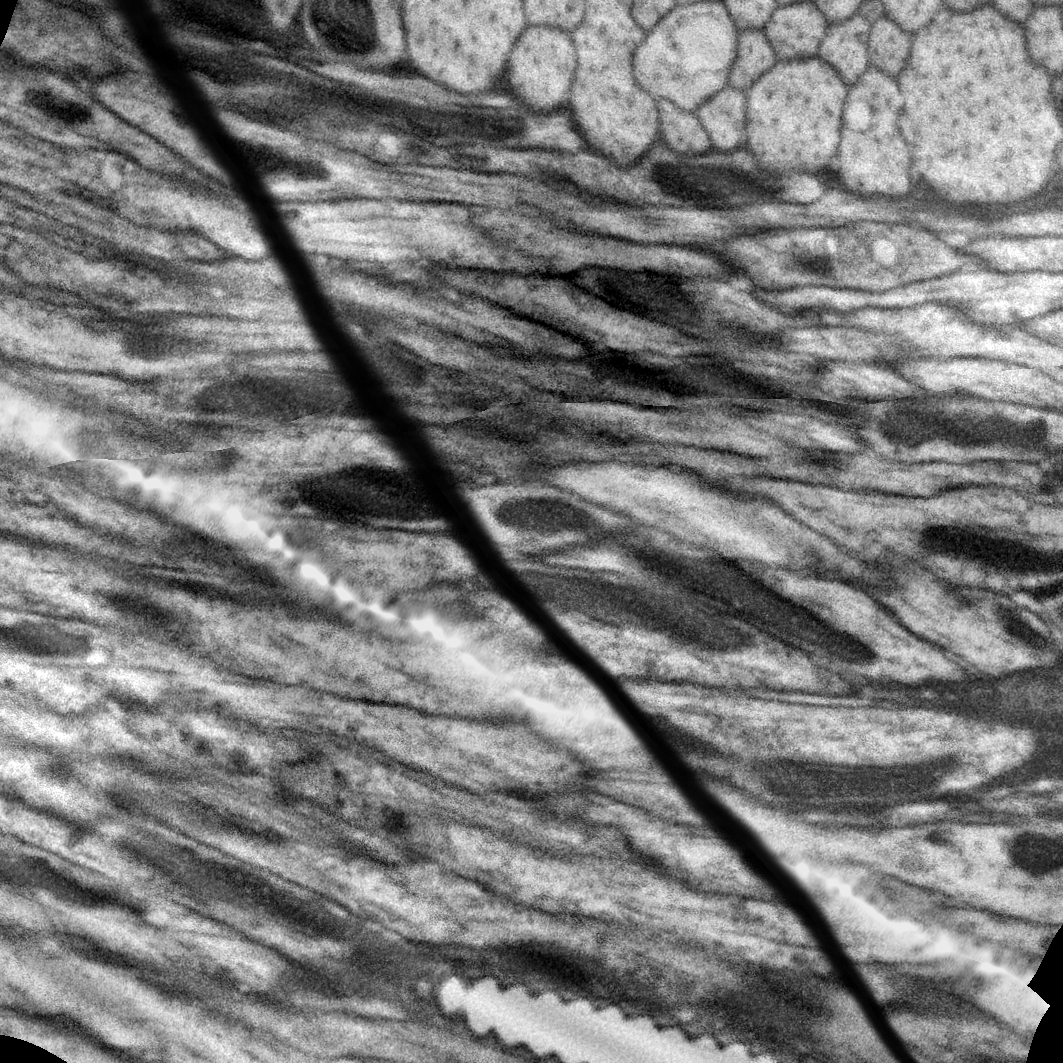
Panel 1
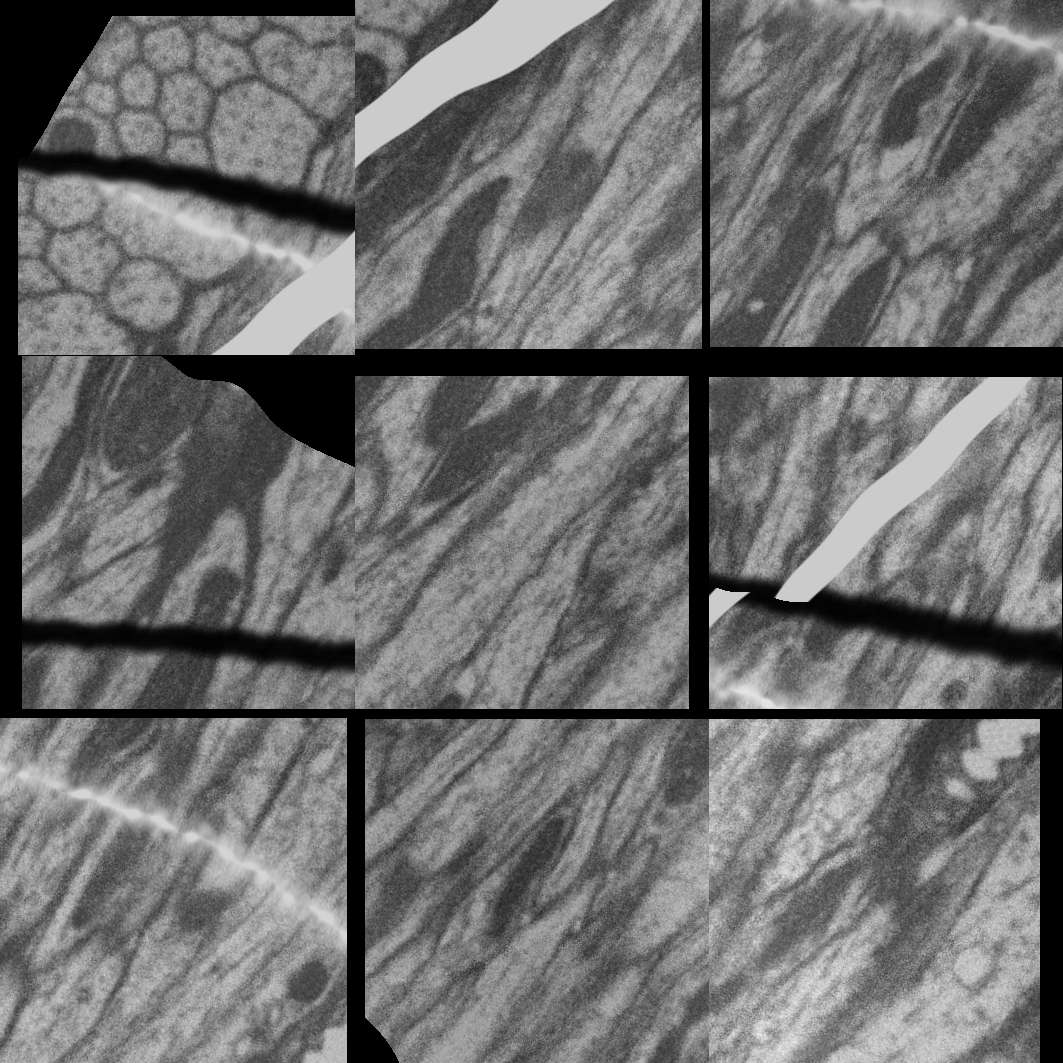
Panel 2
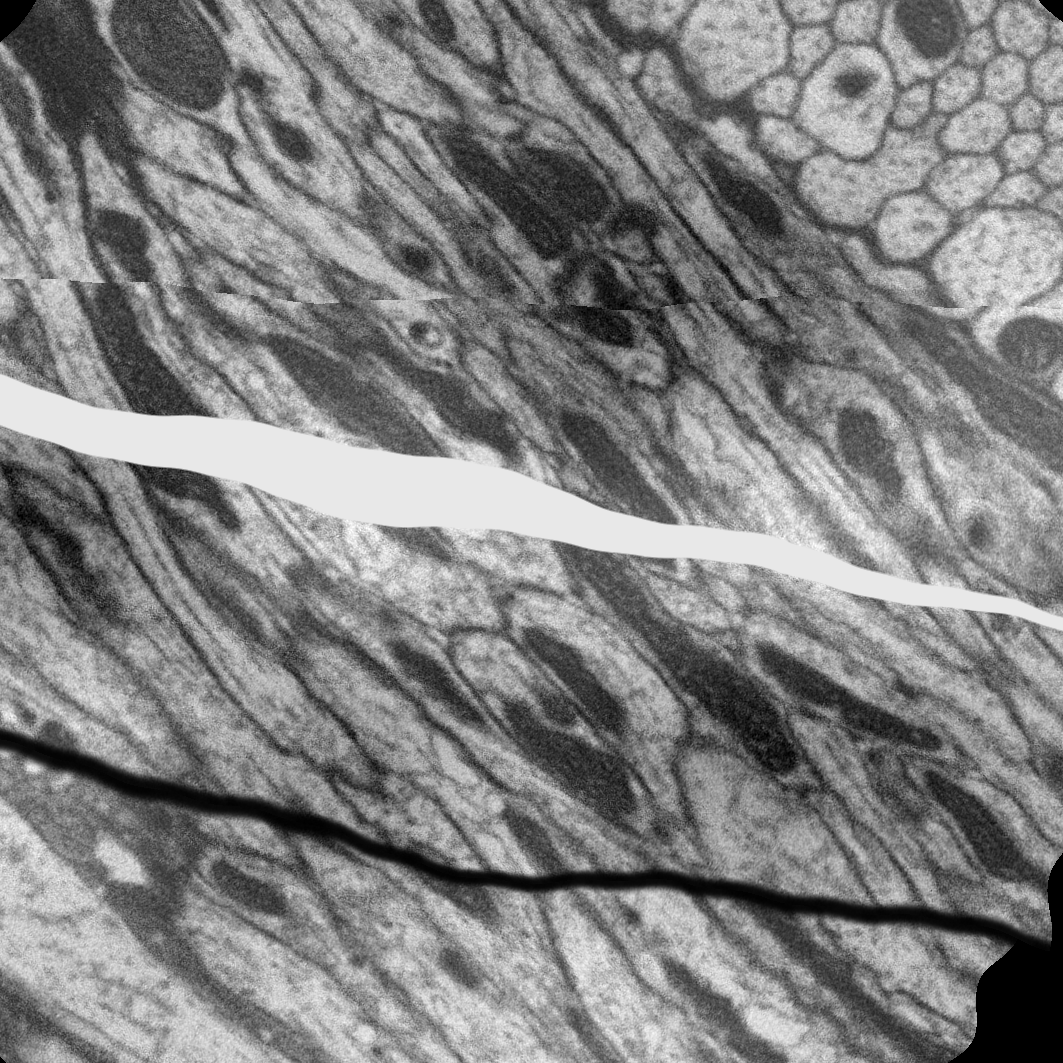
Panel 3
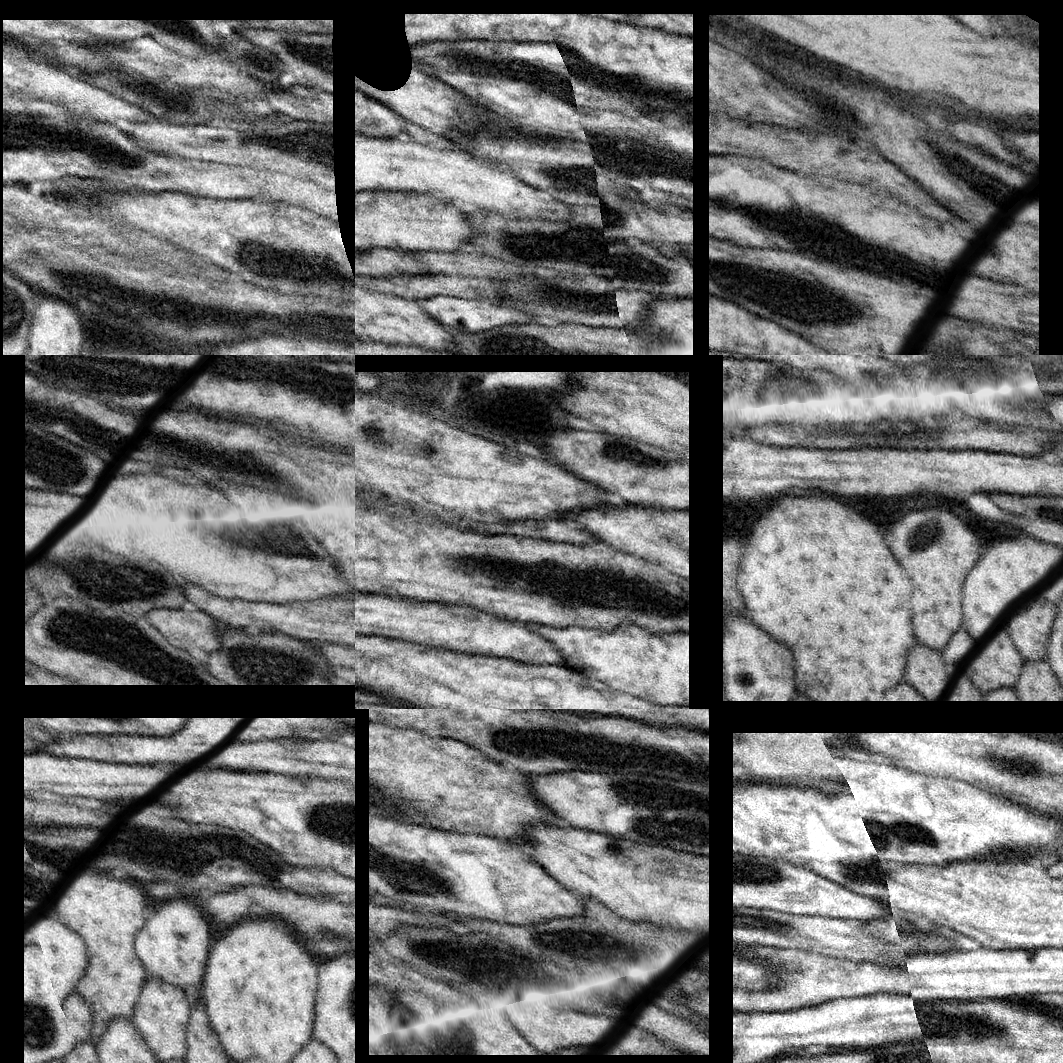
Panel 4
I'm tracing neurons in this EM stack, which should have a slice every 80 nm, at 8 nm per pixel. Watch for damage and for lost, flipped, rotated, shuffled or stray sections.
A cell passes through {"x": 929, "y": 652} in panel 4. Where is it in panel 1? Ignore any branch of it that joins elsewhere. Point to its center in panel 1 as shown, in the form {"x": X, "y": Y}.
{"x": 888, "y": 48}

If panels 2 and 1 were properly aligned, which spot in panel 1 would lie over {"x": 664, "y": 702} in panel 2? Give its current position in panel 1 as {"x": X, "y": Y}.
{"x": 159, "y": 849}

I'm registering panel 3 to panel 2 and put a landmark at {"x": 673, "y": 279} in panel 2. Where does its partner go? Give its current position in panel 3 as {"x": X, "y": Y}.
{"x": 756, "y": 599}

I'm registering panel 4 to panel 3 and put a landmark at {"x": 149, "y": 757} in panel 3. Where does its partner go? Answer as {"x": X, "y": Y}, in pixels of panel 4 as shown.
{"x": 439, "y": 499}

